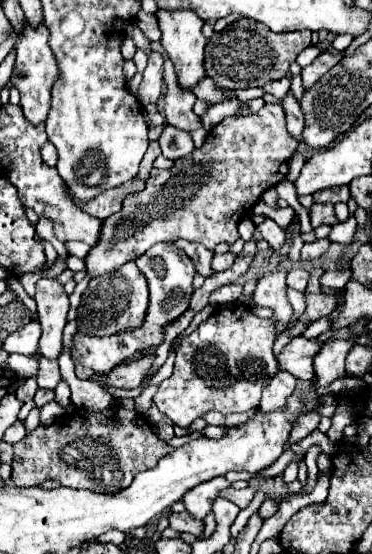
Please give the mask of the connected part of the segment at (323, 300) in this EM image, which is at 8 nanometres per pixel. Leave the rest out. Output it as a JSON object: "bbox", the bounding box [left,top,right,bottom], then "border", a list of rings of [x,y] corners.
{"bbox":[275,268,337,354],"border":[[[311,268],[309,270],[311,278],[309,278],[309,284],[307,284],[307,290],[305,290],[305,298],[307,298],[307,310],[301,314],[299,322],[295,324],[295,328],[291,332],[283,332],[275,344],[275,354],[279,354],[279,350],[293,338],[293,336],[299,336],[311,322],[323,318],[323,316],[329,316],[335,308],[337,308],[337,298],[333,294],[323,294],[321,292],[321,284],[319,284],[319,278],[325,274],[325,270],[321,268]]]}

